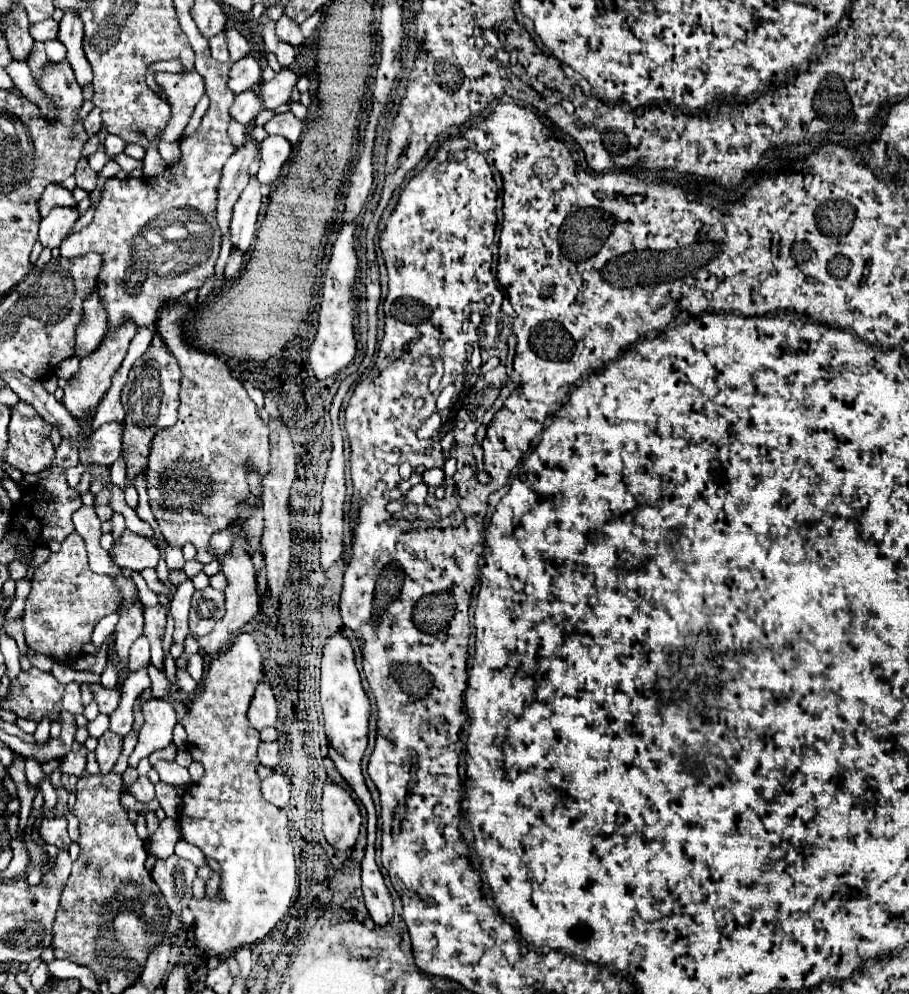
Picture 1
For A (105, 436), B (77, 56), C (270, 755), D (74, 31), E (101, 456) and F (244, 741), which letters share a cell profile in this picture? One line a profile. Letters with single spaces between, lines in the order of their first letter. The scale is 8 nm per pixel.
A E
B D
C
F

